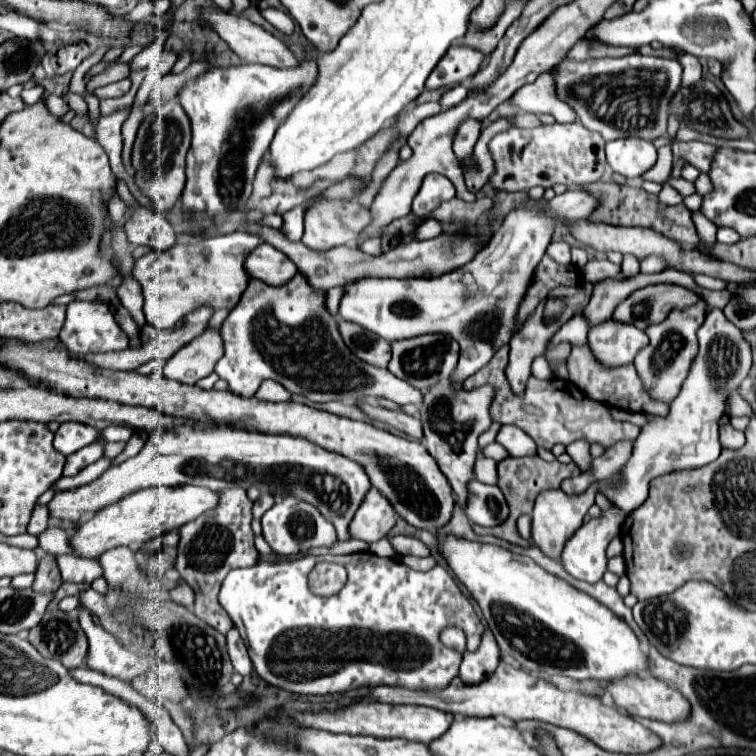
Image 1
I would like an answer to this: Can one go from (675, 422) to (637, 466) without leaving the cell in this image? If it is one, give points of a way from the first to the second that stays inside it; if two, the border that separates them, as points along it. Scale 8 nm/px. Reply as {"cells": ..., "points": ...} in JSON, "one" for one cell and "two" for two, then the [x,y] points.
{"cells":"one","points":[[655,444]]}

